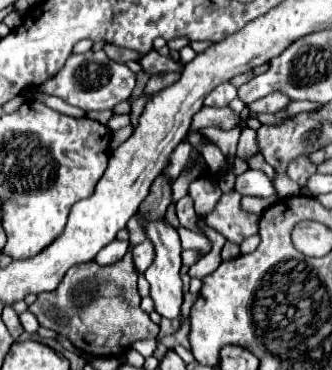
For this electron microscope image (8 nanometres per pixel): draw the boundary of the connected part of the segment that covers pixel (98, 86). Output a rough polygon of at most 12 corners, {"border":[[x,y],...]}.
{"border":[[103,50],[71,54],[37,90],[89,110],[129,100],[135,74]]}

